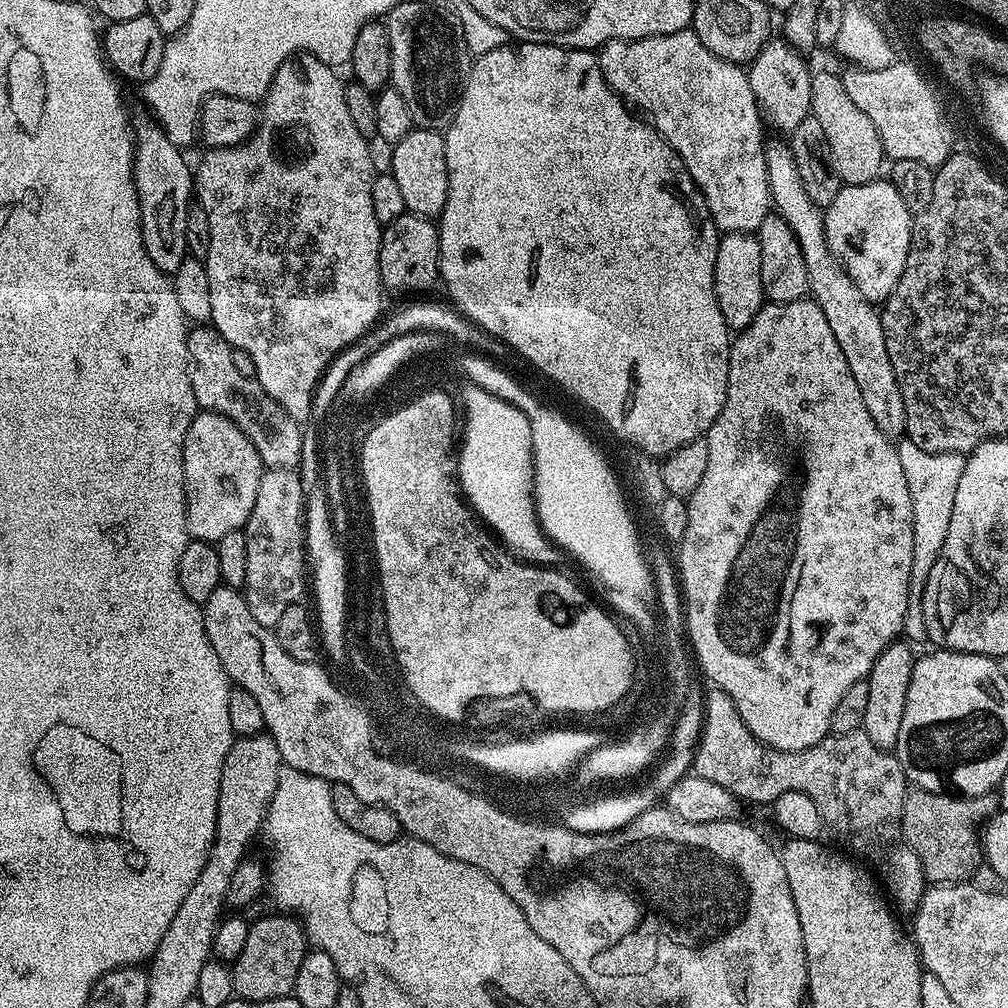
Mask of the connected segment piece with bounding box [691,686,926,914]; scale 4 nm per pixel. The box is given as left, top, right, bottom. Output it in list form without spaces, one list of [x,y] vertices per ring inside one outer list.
[[[712,686],[707,690],[708,697],[706,694],[702,700],[703,727],[700,729],[699,744],[696,745],[691,765],[695,775],[716,782],[718,786],[724,786],[726,790],[730,790],[730,794],[736,796],[737,800],[741,802],[749,800],[752,804],[771,805],[772,800],[786,790],[798,790],[798,794],[808,795],[818,805],[818,814],[822,814],[822,822],[830,836],[832,832],[833,838],[838,843],[845,844],[849,848],[847,851],[853,857],[861,856],[856,858],[861,861],[869,860],[872,863],[871,871],[878,877],[883,891],[887,893],[891,903],[897,909],[900,907],[902,911],[908,912],[907,914],[915,913],[917,904],[924,897],[926,881],[922,862],[918,854],[910,850],[900,829],[902,806],[910,785],[896,755],[874,746],[874,742],[870,742],[870,738],[862,730],[837,736],[829,734],[822,742],[806,750],[787,752],[777,748],[770,749],[767,744],[750,734],[732,699],[721,688]]]

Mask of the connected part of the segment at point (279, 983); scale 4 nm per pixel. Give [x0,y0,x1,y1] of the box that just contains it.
[231,914,306,1002]

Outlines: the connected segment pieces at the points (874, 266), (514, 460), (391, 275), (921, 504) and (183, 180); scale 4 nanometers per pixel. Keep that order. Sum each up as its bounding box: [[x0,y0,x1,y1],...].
[[823,178,914,300],[458,386,562,566],[380,214,440,294],[896,438,965,590],[132,115,194,274]]

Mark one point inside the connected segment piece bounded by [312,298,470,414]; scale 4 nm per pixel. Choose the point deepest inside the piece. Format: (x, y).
(423, 315)

